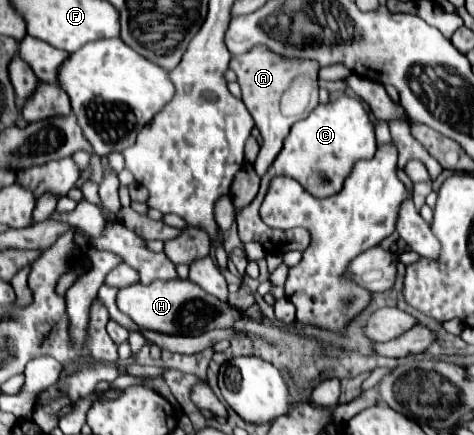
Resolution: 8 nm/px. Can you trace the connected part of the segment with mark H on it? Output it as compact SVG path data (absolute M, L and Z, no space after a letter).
M156 279L150 285L134 283L118 291L116 305L138 327L164 333L164 335L184 335L184 337L196 337L212 329L232 327L240 317L232 305L214 299L212 295L204 293L198 285L194 285L188 279L174 279L174 281Z

